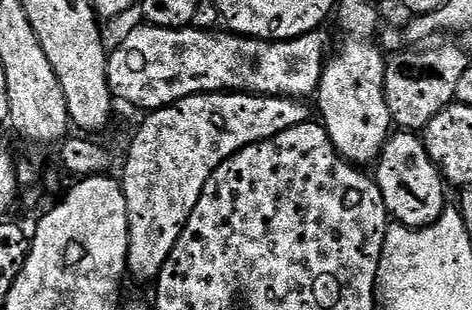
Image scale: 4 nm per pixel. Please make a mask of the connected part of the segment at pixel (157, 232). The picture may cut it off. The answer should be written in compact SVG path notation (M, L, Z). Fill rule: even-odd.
M222 92L220 94L196 94L187 96L170 106L146 113L129 146L129 155L125 158L125 175L120 175L121 190L127 200L127 220L129 221L129 264L127 274L137 282L156 283L161 270L167 264L199 196L211 180L215 168L243 148L256 142L271 140L287 128L310 121L311 106L308 101L299 98L280 98L264 94L246 94L244 92Z

